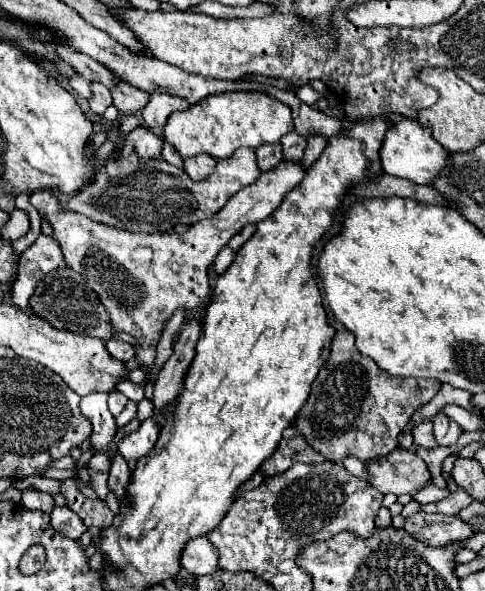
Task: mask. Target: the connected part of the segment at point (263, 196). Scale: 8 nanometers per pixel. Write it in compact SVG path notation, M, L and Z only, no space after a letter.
M281 161L273 171L261 173L255 183L235 193L235 197L231 197L231 201L227 201L227 205L215 213L215 217L191 225L183 235L131 233L95 223L81 213L63 209L57 193L47 193L47 189L37 189L29 195L29 201L39 211L41 219L51 223L53 237L61 245L65 263L83 275L87 285L105 305L113 329L135 339L135 361L149 375L155 367L157 343L173 313L179 307L185 311L195 309L207 299L211 291L207 267L213 263L217 253L245 225L255 225L267 219L279 207L283 197L301 183L303 177L305 171L301 163Z

